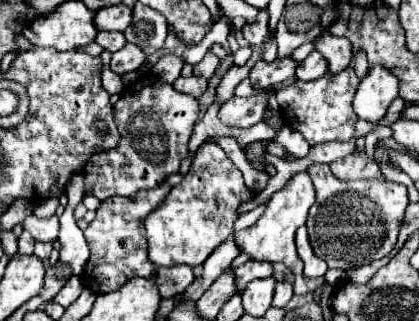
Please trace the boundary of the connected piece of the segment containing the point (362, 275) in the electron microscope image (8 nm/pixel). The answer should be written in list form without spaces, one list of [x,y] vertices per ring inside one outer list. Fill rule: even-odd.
[[[385,256],[385,258],[377,260],[377,262],[373,262],[373,264],[367,264],[367,266],[361,266],[361,268],[353,268],[353,270],[347,272],[347,276],[349,276],[353,282],[365,284],[365,282],[367,282],[381,266],[385,266],[389,260],[391,260],[391,256]]]

